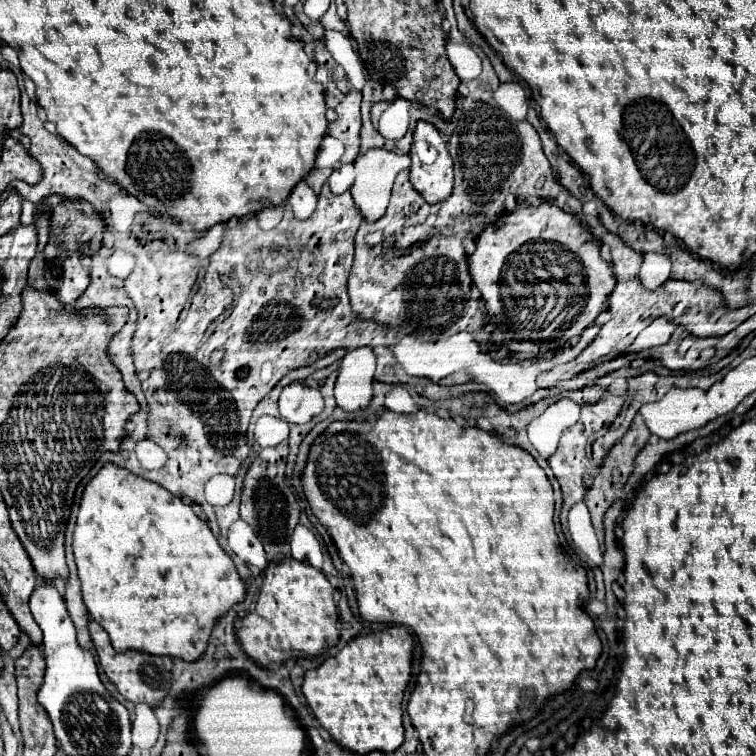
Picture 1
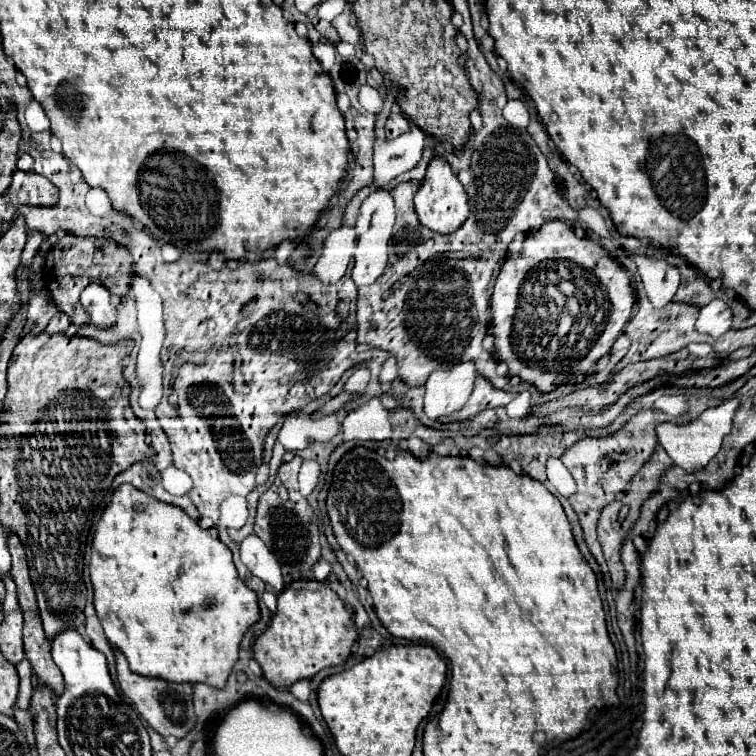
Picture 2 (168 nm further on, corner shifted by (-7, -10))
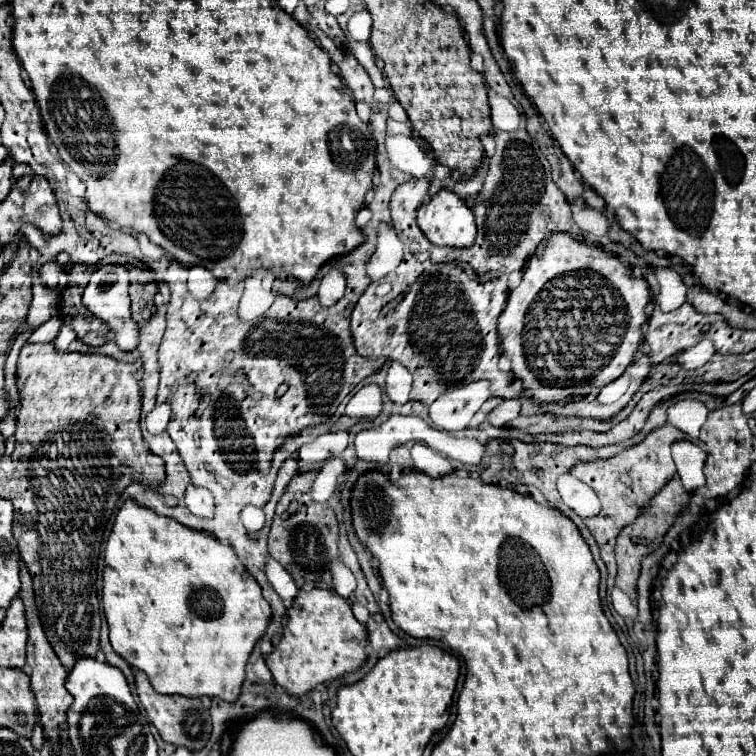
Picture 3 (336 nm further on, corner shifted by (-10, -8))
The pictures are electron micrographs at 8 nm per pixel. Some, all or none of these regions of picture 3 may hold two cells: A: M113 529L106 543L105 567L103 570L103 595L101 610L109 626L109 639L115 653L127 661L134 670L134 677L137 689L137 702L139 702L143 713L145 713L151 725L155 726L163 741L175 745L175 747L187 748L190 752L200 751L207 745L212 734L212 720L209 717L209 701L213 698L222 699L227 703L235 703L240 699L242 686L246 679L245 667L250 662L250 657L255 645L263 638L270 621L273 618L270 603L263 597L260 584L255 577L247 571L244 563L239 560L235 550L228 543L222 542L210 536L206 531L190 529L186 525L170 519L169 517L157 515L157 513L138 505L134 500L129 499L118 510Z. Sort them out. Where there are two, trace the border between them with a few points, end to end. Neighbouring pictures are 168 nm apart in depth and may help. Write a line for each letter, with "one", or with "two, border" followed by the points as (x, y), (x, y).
A: two, border (133, 669), (140, 669), (158, 692), (189, 697), (205, 697), (208, 699)

